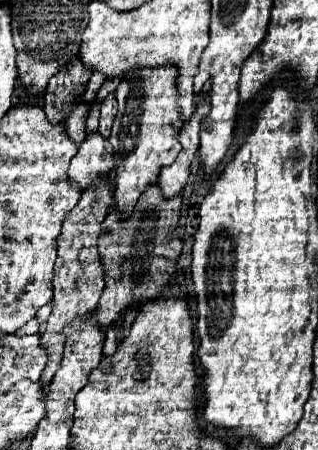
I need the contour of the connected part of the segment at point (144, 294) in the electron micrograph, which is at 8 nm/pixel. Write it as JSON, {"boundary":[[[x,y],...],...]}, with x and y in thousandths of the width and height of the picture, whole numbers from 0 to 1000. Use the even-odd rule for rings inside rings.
{"boundary":[[[497,407],[459,416],[440,433],[421,469],[384,482],[377,469],[352,464],[333,487],[321,491],[321,522],[308,531],[314,576],[327,584],[327,616],[333,638],[321,647],[308,673],[308,722],[340,727],[346,718],[371,713],[377,691],[421,673],[459,673],[503,656],[503,638],[535,629],[541,607],[553,602],[553,571],[572,558],[572,540],[547,531],[547,509],[566,491],[572,464],[572,433],[516,438]]]}

